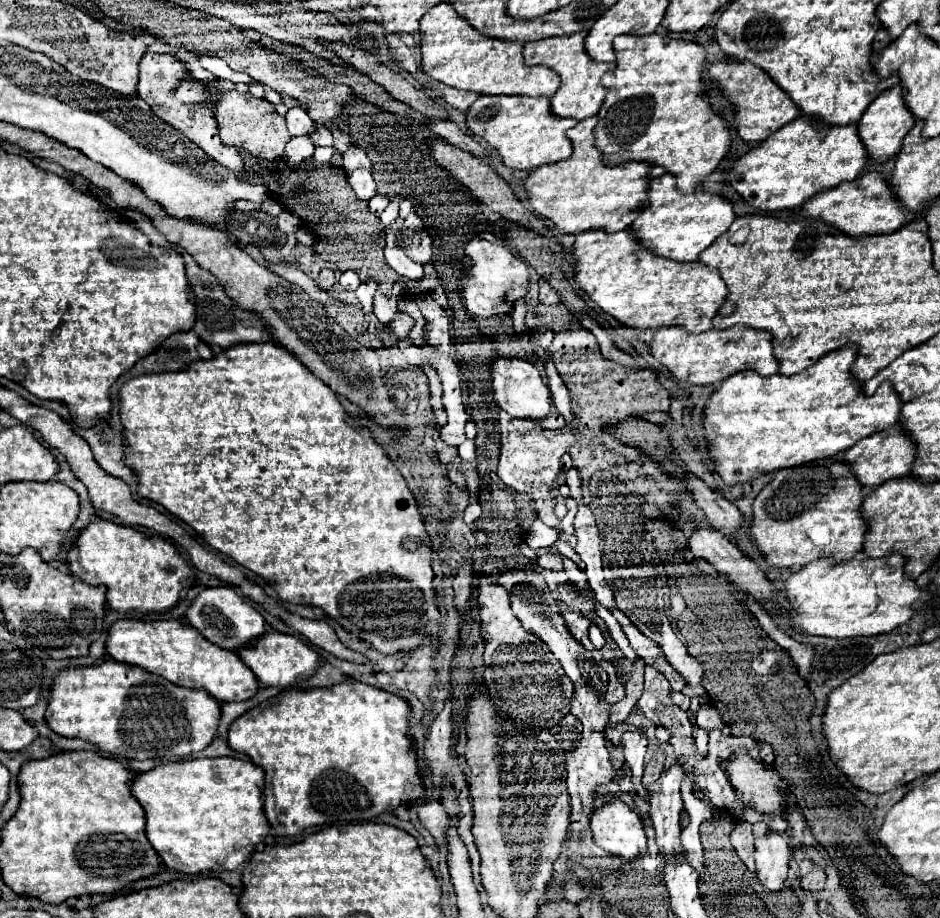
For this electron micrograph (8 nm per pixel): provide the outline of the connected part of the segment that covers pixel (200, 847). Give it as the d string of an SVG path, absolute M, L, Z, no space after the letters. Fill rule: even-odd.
M217 757L217 759L189 759L189 761L177 761L177 763L167 763L167 765L157 765L153 767L151 771L145 771L145 773L139 773L135 779L133 779L133 785L131 785L131 793L133 797L141 803L141 807L145 809L145 819L147 819L147 839L149 843L153 845L153 849L159 853L159 857L163 859L163 865L167 869L173 869L173 871L183 871L183 873L201 873L201 871L207 871L207 869L215 869L215 867L221 867L221 869L237 869L243 865L243 861L253 853L255 845L261 843L271 825L263 813L263 793L261 793L261 787L263 785L263 769L253 765L251 761L245 761L245 759L235 759L235 757Z

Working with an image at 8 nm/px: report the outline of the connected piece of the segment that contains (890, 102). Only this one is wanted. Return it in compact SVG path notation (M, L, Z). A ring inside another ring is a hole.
M895 85L893 89L887 89L881 97L877 97L867 107L867 111L863 113L863 117L857 123L857 133L867 149L867 157L879 165L879 163L885 163L887 159L891 159L899 153L901 141L911 131L913 125L915 125L915 119L911 117L911 111L905 107L903 93L899 91L899 85Z

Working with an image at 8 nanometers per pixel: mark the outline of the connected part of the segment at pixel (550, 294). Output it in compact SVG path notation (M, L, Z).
M545 279L539 281L539 303L543 305L559 305L561 297L557 295L557 291L553 287L549 287L549 283Z

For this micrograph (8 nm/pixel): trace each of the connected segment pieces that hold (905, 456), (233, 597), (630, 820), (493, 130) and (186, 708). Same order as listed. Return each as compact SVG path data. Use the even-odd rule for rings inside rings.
M893 425L885 431L873 433L871 437L865 437L863 441L855 443L853 447L849 447L843 457L845 463L851 465L851 471L855 475L855 479L863 485L863 487L879 487L889 479L899 479L905 477L911 469L911 463L915 461L915 445L913 441L909 441L909 437L899 429L899 425Z
M231 587L203 589L189 605L185 617L195 629L199 629L203 633L205 639L209 639L211 643L215 643L223 649L229 649L229 651L239 649L241 645L257 639L265 631L265 621L263 621L261 613L257 613L247 601L243 601Z
M619 799L591 815L591 833L601 849L623 857L623 861L633 861L647 853L647 835L641 817Z
M479 97L471 109L467 109L467 127L473 135L483 137L493 147L505 167L531 171L539 165L557 163L573 153L571 141L565 131L575 127L575 119L553 117L547 97Z
M103 659L99 665L67 667L55 675L45 717L61 737L85 739L115 757L191 757L217 737L221 707L207 691L179 687L141 667Z

